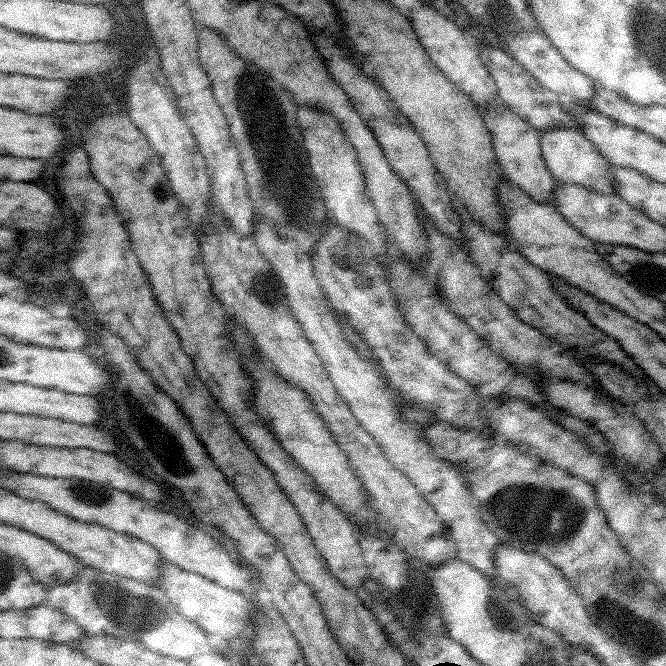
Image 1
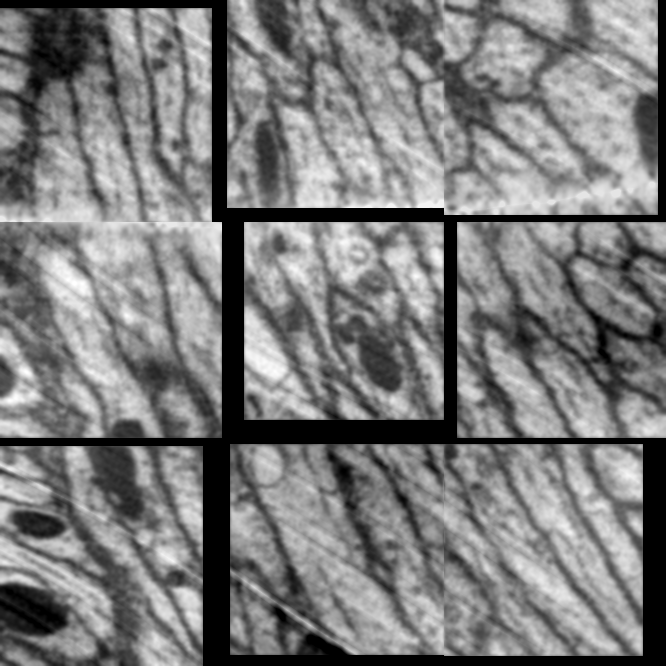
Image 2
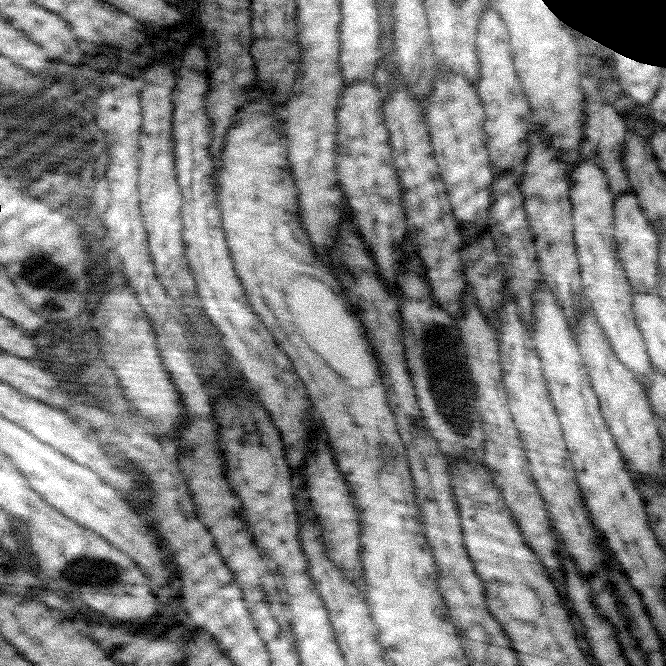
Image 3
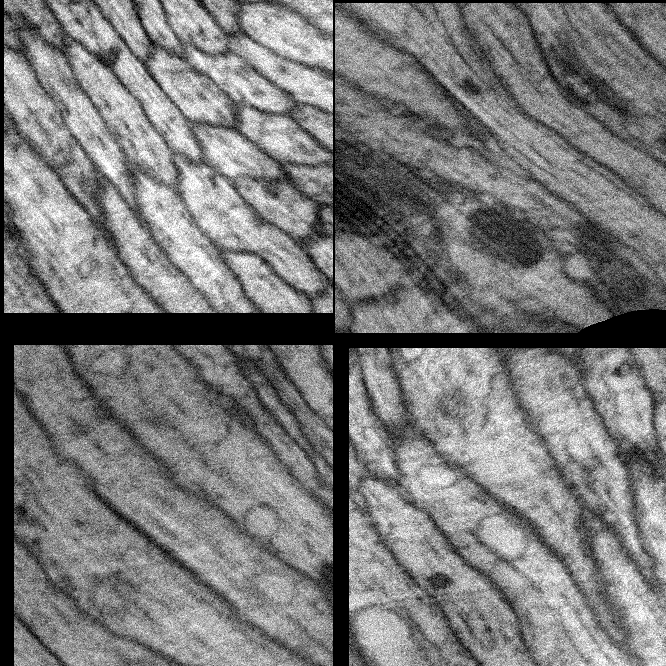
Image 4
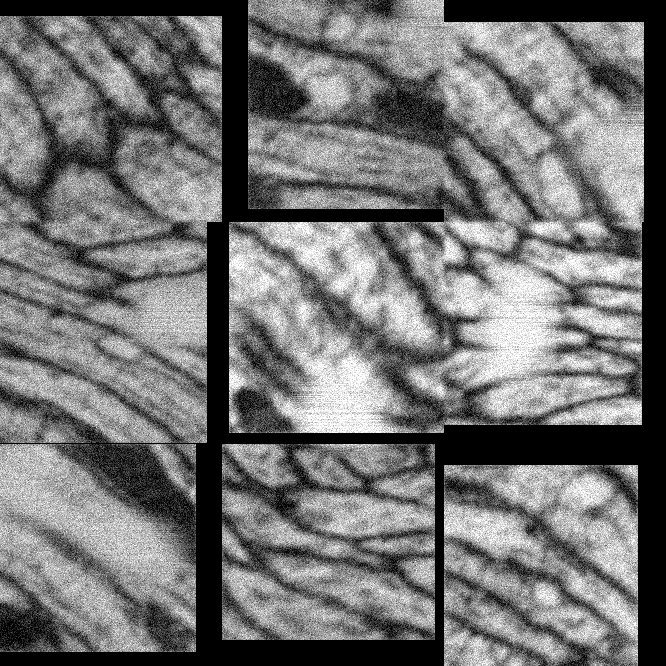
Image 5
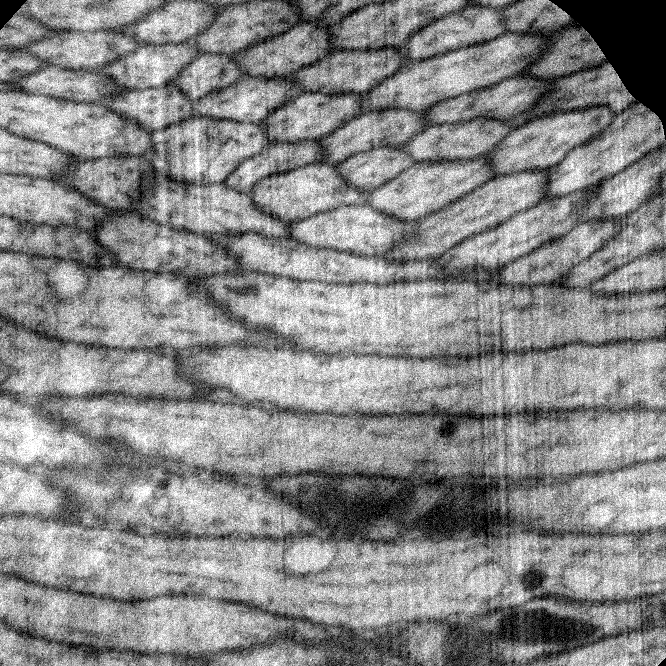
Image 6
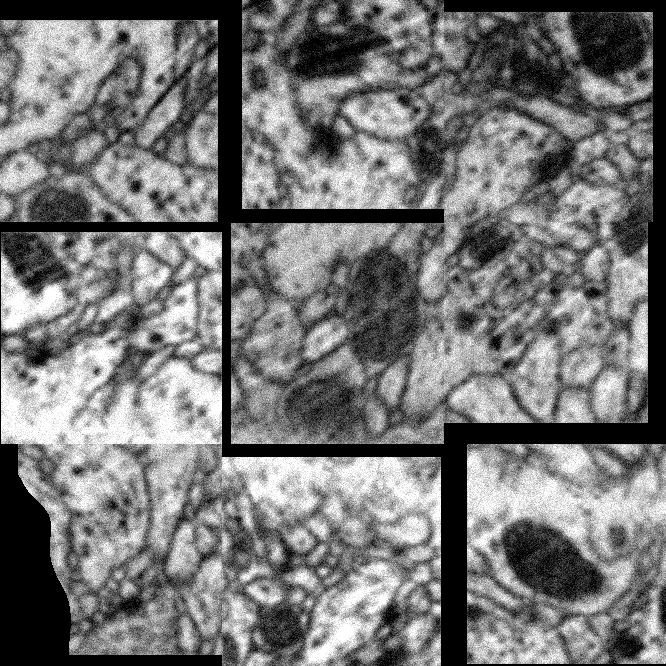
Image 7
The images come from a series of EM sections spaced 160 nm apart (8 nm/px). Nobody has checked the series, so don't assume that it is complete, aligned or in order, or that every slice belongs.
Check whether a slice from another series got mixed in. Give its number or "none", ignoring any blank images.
7

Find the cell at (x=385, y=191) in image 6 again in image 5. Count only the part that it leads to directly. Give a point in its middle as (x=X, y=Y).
(x=538, y=395)

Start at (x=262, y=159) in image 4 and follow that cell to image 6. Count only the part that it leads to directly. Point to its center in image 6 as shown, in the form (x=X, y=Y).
(x=280, y=156)

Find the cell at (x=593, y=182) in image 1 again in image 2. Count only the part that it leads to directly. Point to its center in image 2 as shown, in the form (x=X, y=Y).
(x=601, y=236)

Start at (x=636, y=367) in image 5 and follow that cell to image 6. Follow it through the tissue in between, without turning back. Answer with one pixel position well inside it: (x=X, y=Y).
(x=455, y=141)

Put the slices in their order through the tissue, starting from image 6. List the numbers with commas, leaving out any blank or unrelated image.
6, 5, 4, 3, 2, 1

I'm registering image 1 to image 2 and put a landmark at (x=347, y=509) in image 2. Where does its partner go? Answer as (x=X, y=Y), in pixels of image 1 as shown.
(x=363, y=458)

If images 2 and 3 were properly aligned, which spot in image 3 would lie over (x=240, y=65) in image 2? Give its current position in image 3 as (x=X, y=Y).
(x=413, y=93)

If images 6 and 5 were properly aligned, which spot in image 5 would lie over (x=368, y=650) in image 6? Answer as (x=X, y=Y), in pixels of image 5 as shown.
(x=5, y=548)

